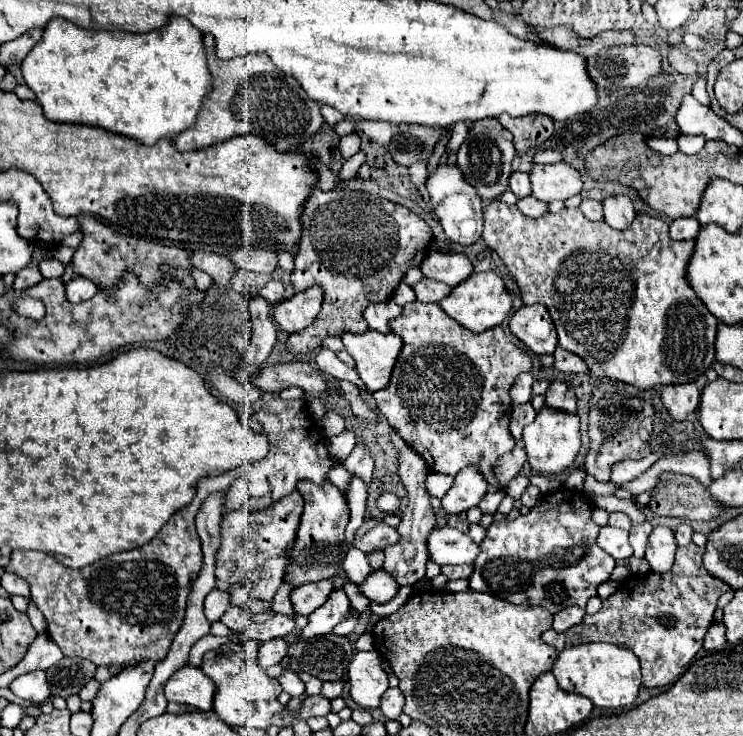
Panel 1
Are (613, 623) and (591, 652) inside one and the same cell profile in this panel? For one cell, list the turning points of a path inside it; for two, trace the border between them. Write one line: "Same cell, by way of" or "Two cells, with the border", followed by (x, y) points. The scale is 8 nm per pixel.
Two cells, with the border (562, 647), (578, 646), (593, 642), (611, 643), (618, 647), (627, 647), (627, 650), (632, 650), (640, 659), (643, 686)

